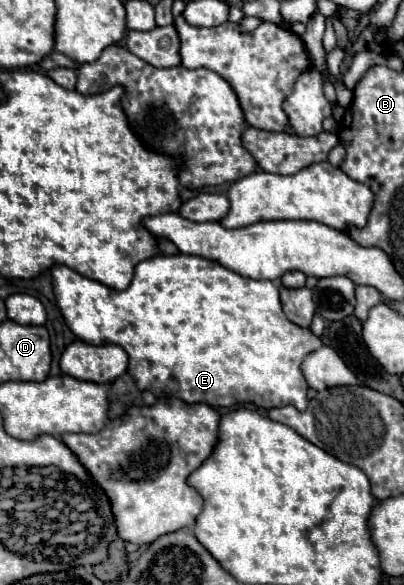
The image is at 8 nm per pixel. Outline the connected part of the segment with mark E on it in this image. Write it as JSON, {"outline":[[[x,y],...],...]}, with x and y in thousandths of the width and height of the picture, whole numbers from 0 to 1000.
{"outline":[[[396,432],[396,436],[381,436],[361,446],[347,446],[332,456],[327,484],[307,497],[287,497],[287,494],[272,494],[252,484],[238,484],[238,480],[188,467],[183,460],[173,460],[163,453],[134,453],[124,460],[124,467],[129,467],[129,491],[134,491],[139,518],[149,525],[149,535],[158,542],[163,556],[173,559],[173,566],[198,583],[223,586],[223,590],[257,590],[257,586],[297,590],[317,603],[317,614],[322,614],[317,638],[327,641],[327,648],[332,648],[332,655],[347,668],[376,668],[386,679],[446,679],[460,689],[510,689],[520,696],[579,696],[579,692],[594,692],[594,689],[629,689],[644,699],[678,699],[678,696],[703,696],[703,692],[723,692],[738,703],[757,699],[757,692],[762,692],[762,682],[757,682],[762,658],[752,651],[752,641],[743,638],[743,617],[767,600],[797,593],[797,583],[767,562],[748,562],[748,559],[738,559],[738,556],[728,556],[723,549],[708,545],[708,538],[698,532],[698,521],[693,521],[693,508],[688,508],[688,491],[673,480],[614,477],[614,474],[599,474],[599,470],[530,450],[530,446],[480,439],[480,436],[450,436],[450,432],[441,432],[441,436],[401,436]]]}

